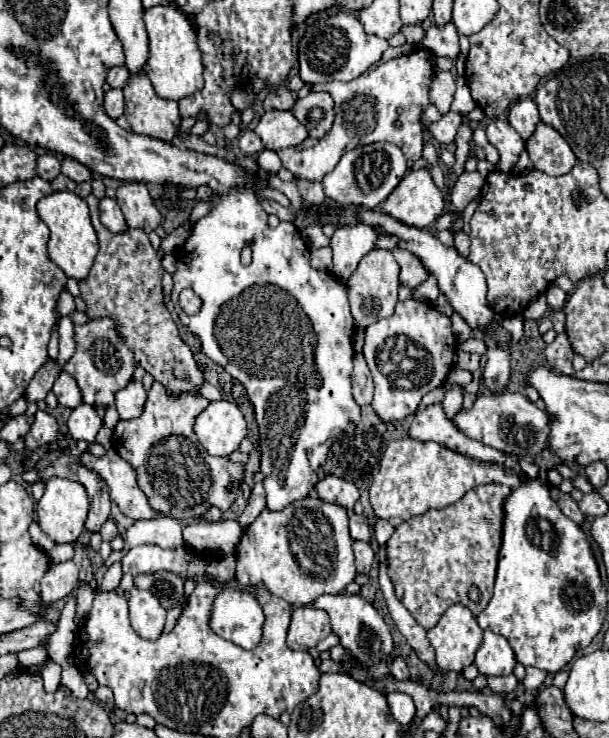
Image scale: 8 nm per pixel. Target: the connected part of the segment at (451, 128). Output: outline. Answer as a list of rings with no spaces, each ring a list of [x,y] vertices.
[[[448,112],[444,114],[438,122],[432,122],[428,126],[428,130],[432,132],[432,136],[440,142],[440,144],[450,144],[454,142],[454,136],[456,136],[456,130],[462,122],[462,116],[456,114],[456,112]]]

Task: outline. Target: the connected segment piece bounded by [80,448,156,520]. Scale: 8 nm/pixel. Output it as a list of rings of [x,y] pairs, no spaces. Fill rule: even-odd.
[[[112,448],[104,456],[92,456],[90,452],[80,454],[80,462],[88,470],[96,472],[110,488],[112,502],[118,504],[120,512],[134,520],[154,518],[156,512],[150,508],[146,494],[136,484],[136,472],[128,462],[124,462]]]

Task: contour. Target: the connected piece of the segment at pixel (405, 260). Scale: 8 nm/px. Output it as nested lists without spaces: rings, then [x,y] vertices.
[[[396,248],[394,250],[394,258],[396,258],[396,262],[402,268],[402,272],[400,272],[400,284],[404,284],[408,288],[416,288],[416,286],[420,286],[428,278],[426,268],[422,266],[422,262],[412,252]]]

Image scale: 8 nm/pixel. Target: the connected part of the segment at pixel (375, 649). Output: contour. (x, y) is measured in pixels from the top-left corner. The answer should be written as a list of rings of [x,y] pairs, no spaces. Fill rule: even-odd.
[[[322,594],[314,604],[314,608],[326,610],[330,620],[332,620],[332,630],[334,634],[340,636],[340,644],[348,648],[348,652],[358,658],[364,664],[374,664],[378,660],[390,660],[394,654],[394,644],[392,644],[392,634],[388,624],[382,620],[382,616],[372,608],[370,602],[362,600],[360,596],[352,594]]]

